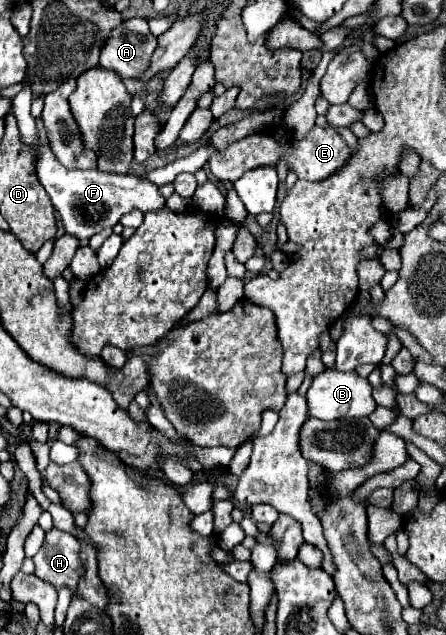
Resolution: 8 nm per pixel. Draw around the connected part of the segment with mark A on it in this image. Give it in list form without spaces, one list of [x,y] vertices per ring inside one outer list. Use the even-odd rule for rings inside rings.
[[[128,18],[112,28],[100,50],[100,66],[114,70],[120,78],[136,78],[146,72],[156,38],[142,18]]]

